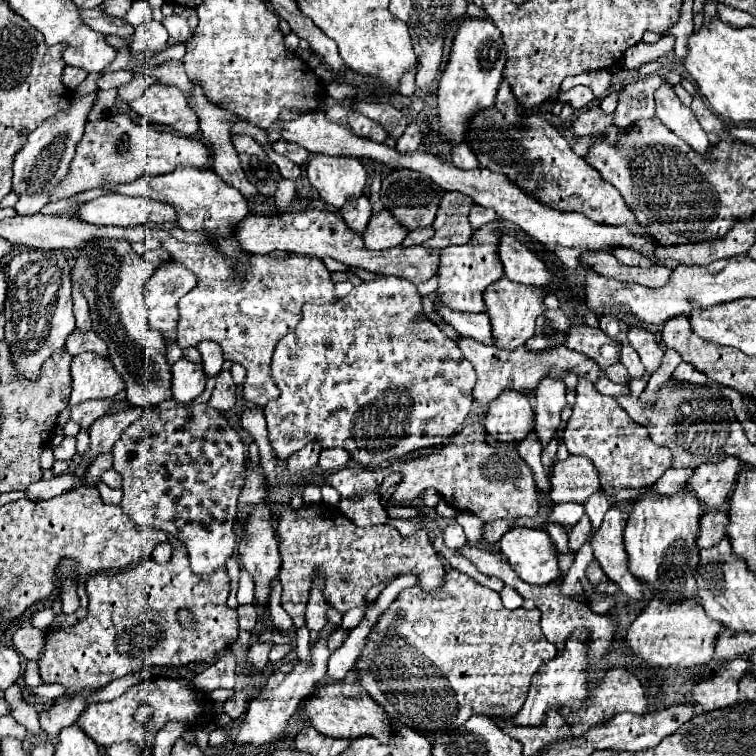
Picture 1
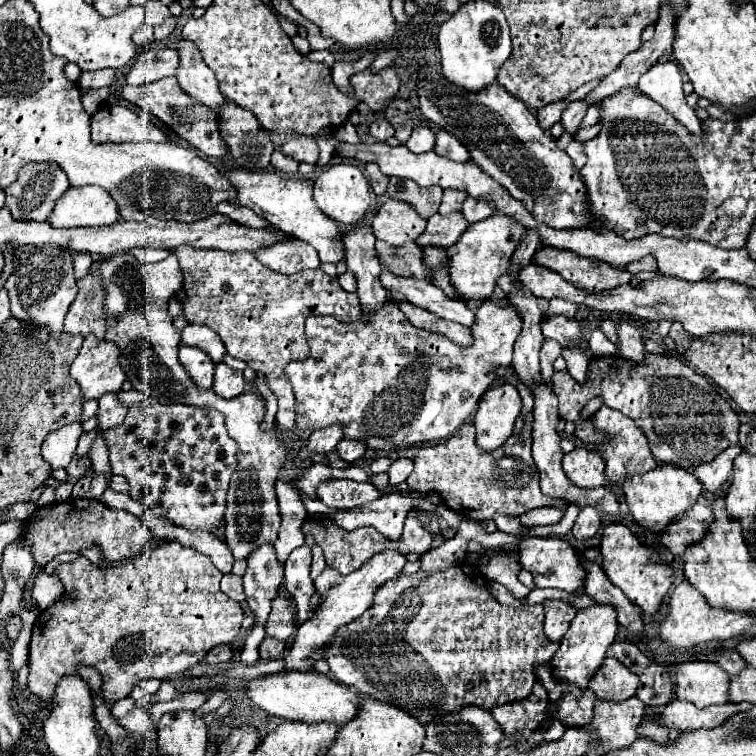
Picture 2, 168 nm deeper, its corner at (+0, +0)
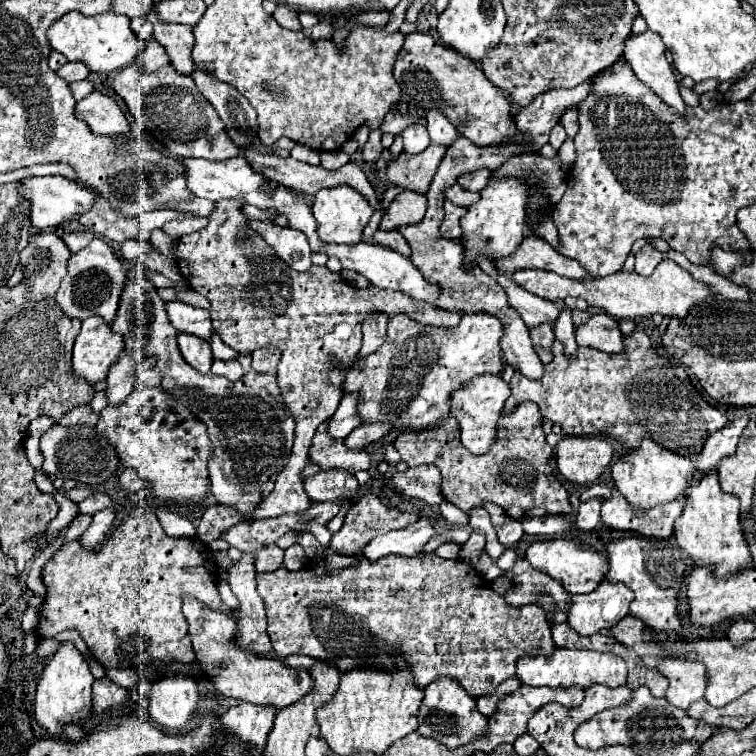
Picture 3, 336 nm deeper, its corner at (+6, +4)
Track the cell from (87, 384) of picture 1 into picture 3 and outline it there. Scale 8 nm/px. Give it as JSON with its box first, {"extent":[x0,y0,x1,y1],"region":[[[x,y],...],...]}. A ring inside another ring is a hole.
{"extent":[73,316,123,384],"region":[[[89,316],[83,320],[81,332],[73,346],[75,374],[91,384],[105,380],[111,364],[119,360],[123,346],[123,336],[113,332],[101,316]]]}

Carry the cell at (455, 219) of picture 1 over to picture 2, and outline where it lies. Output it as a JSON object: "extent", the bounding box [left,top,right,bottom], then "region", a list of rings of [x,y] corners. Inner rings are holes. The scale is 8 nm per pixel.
{"extent":[439,190,467,214],"region":[[[445,190],[443,192],[443,202],[439,208],[439,214],[453,214],[453,212],[461,212],[463,200],[467,198],[467,194],[463,190]]]}

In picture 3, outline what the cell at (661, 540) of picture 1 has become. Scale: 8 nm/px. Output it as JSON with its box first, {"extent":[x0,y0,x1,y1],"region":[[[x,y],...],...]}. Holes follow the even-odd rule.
{"extent":[611,438,695,508],"region":[[[649,438],[649,442],[643,442],[637,450],[627,450],[625,456],[621,456],[611,466],[611,478],[615,482],[615,488],[627,498],[631,506],[639,508],[653,508],[659,502],[671,502],[685,494],[687,482],[693,478],[695,466],[687,456],[681,456],[677,452],[665,450],[663,446],[657,446]]]}

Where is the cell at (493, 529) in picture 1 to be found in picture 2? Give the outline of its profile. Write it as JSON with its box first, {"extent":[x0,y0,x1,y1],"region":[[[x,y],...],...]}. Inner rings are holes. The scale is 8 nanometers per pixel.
{"extent":[519,508,563,526],"region":[[[537,508],[523,514],[519,520],[523,526],[543,526],[543,524],[555,524],[559,522],[563,512],[559,508]]]}

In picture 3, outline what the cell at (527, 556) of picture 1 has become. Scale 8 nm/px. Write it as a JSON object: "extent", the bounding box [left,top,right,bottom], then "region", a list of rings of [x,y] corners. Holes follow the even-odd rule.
{"extent":[525,540,609,594],"region":[[[543,540],[543,542],[533,542],[527,550],[525,556],[533,568],[549,574],[555,580],[561,580],[565,590],[569,590],[569,594],[589,594],[593,592],[605,578],[605,570],[609,570],[609,560],[605,556],[601,556],[597,550],[593,552],[591,548],[583,546],[577,540]]]}

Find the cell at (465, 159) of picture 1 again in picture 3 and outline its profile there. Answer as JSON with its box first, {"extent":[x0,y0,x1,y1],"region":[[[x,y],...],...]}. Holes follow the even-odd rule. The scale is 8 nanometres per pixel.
{"extent":[425,110,457,146],"region":[[[427,110],[425,120],[429,136],[435,144],[451,146],[457,140],[457,130],[453,130],[453,124],[445,118],[445,114],[439,114],[439,110]]]}

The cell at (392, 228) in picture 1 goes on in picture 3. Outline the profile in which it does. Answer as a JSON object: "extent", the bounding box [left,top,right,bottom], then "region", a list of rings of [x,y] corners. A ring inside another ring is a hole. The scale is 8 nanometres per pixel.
{"extent":[381,190,427,230],"region":[[[413,190],[401,192],[391,204],[389,210],[383,216],[381,230],[397,230],[399,226],[409,226],[421,222],[427,210],[427,196],[417,194]]]}

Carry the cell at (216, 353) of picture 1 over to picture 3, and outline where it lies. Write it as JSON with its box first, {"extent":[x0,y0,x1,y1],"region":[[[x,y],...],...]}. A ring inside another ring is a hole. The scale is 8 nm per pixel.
{"extent":[165,300,213,340],"region":[[[171,300],[165,304],[169,322],[175,330],[187,332],[193,336],[199,336],[203,340],[209,340],[213,334],[209,312],[203,308],[195,308],[191,304],[185,304],[181,300]]]}

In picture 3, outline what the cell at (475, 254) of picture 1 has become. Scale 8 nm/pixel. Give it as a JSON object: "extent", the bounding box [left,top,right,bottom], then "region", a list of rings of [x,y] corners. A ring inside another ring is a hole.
{"extent":[461,178,529,268],"region":[[[489,178],[485,190],[481,190],[479,202],[467,208],[467,214],[461,218],[461,244],[465,248],[465,266],[471,268],[475,264],[477,254],[485,254],[489,258],[507,256],[513,252],[521,238],[525,236],[525,218],[527,218],[527,198],[529,186],[521,178]]]}

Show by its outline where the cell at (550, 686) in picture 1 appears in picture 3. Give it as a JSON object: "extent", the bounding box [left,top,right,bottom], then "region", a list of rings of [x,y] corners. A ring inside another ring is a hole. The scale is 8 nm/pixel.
{"extent":[567,580,633,636],"region":[[[603,580],[593,592],[573,596],[567,624],[581,636],[591,636],[599,630],[613,628],[629,614],[633,592],[625,584]]]}

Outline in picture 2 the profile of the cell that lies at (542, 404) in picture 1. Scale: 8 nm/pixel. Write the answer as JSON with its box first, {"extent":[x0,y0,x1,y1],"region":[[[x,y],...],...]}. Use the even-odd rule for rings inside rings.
{"extent":[541,340,561,386],"region":[[[551,340],[543,342],[543,346],[541,346],[541,376],[547,386],[551,386],[551,374],[555,372],[553,362],[559,354],[561,354],[561,346],[557,346],[557,342],[551,342]]]}

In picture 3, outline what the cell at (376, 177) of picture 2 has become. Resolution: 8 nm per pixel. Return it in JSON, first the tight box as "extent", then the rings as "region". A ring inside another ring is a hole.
{"extent":[361,130,383,166],"region":[[[371,130],[371,132],[369,132],[369,140],[367,140],[367,144],[363,146],[363,150],[361,150],[365,162],[369,162],[371,166],[375,166],[375,162],[379,160],[379,156],[381,156],[381,152],[383,152],[381,136],[383,136],[381,130]]]}

